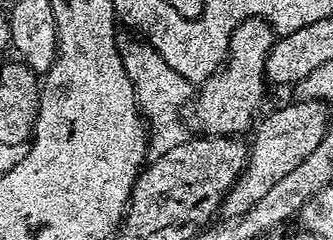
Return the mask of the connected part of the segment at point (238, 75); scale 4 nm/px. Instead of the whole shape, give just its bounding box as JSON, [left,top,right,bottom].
[196,19,276,137]

